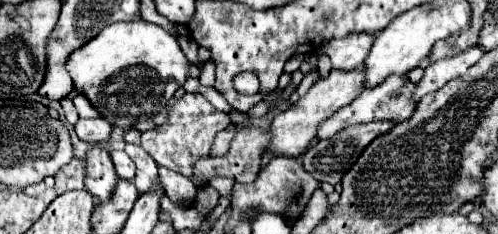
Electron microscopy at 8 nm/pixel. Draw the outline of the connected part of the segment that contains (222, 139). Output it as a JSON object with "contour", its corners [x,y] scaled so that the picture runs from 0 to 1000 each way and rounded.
{"contour":[[[458,534],[454,551],[446,551],[446,560],[438,560],[434,568],[434,585],[430,585],[430,620],[426,620],[426,662],[446,662],[446,654],[454,654],[458,645],[458,628],[462,628],[462,603],[466,603],[466,585],[470,585],[470,568],[474,568],[474,543],[470,534]]]}

